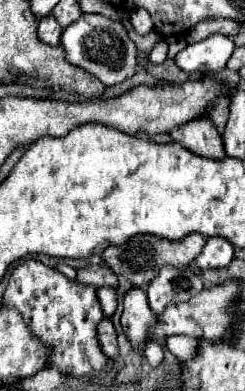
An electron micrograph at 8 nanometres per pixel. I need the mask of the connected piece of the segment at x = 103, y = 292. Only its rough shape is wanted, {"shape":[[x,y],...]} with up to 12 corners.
{"shape":[[97,290],[103,314],[111,318],[117,310],[117,290]]}

